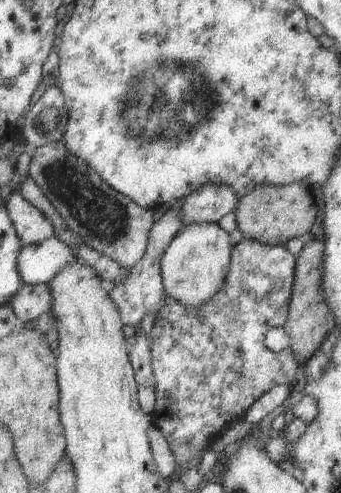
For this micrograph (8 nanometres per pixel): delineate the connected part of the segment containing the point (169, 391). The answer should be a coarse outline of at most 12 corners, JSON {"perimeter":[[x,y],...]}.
{"perimeter":[[246,237],[207,305],[166,293],[153,425],[179,468],[300,385],[296,255]]}

